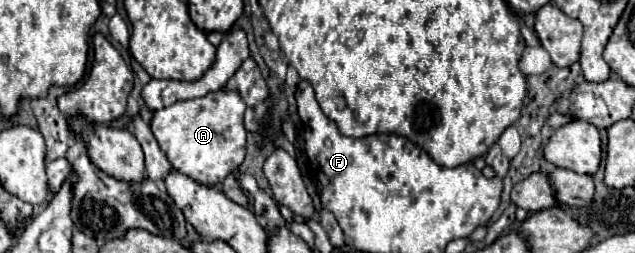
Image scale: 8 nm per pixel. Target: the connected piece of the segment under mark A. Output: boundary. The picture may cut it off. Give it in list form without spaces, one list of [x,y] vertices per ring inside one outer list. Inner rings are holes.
[[[211,92],[203,98],[175,102],[153,114],[151,130],[171,166],[199,184],[213,186],[235,172],[245,158],[245,104],[237,92]]]

